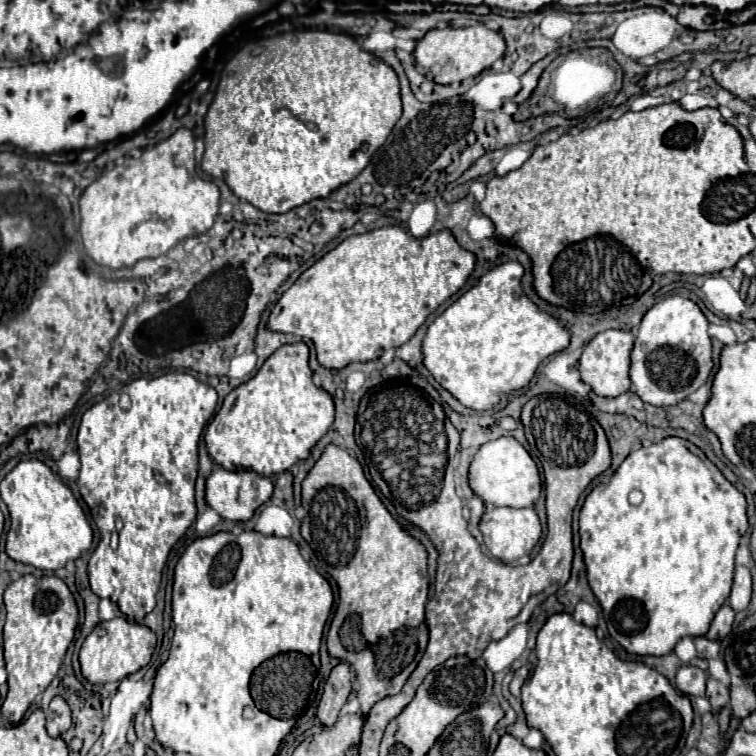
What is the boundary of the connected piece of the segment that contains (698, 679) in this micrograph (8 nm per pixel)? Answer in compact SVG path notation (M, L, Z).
M680 666L676 674L676 686L686 696L704 696L706 672L696 666Z

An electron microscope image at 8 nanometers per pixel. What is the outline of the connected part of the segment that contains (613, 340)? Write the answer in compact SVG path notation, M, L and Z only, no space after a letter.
M606 330L606 332L596 334L582 348L582 356L578 360L578 372L580 372L580 378L592 388L594 394L604 396L604 398L616 398L630 388L628 366L630 366L632 344L634 344L634 336L630 332L626 332L626 330Z

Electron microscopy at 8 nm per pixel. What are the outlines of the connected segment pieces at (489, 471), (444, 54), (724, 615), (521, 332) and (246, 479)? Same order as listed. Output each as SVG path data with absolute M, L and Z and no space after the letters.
M498 438L480 446L468 468L468 484L484 504L526 508L534 506L540 496L540 474L536 462L530 458L526 448L516 438Z
M474 24L466 28L434 28L422 40L416 42L414 60L426 70L436 84L454 84L466 78L476 78L480 72L490 68L506 52L506 42L500 32Z
M722 604L722 608L716 612L716 616L710 622L710 628L706 632L706 638L710 640L722 640L728 636L734 622L734 610L730 604Z
M504 262L488 270L474 288L464 292L456 302L452 302L430 326L422 342L424 366L434 376L434 380L448 390L460 404L472 410L492 410L504 394L522 390L532 380L538 364L568 346L568 330L546 312L540 312L528 298L520 296L520 278L524 268L518 262Z
M216 468L208 480L206 480L206 504L220 514L224 520L234 520L234 522L246 522L254 516L254 510L264 504L272 494L272 480L264 478L260 474L242 470L242 472L230 472L224 468Z

